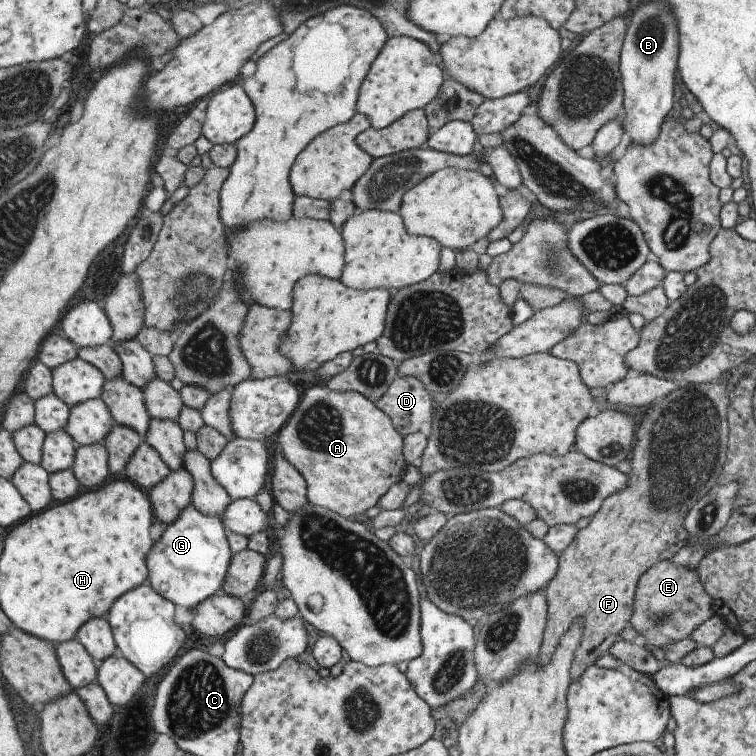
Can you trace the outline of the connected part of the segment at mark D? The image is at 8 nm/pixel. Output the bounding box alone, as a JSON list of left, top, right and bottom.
[374,377,434,435]

